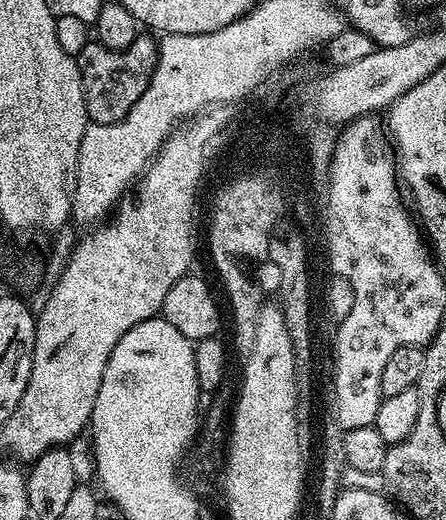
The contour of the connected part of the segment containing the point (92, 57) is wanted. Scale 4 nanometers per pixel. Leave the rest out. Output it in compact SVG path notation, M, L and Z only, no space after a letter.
M141 33L133 45L125 49L109 49L104 43L88 41L83 52L77 56L87 118L91 123L113 125L124 119L133 105L137 105L141 93L145 93L151 83L159 60L159 44L150 37L150 34Z

